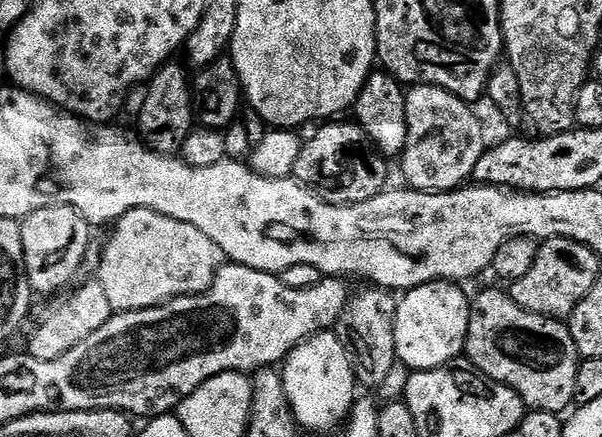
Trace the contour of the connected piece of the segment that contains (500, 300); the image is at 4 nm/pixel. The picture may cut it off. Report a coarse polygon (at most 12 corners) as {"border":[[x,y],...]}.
{"border":[[509,292],[469,302],[465,356],[531,410],[574,405],[569,324]]}

